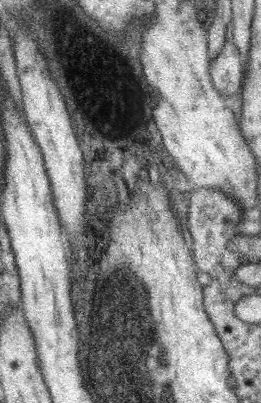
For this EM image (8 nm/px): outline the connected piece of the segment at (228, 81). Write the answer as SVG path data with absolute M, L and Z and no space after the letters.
M232 41L223 43L214 61L209 63L209 76L212 88L224 98L238 96L242 87L243 60Z

